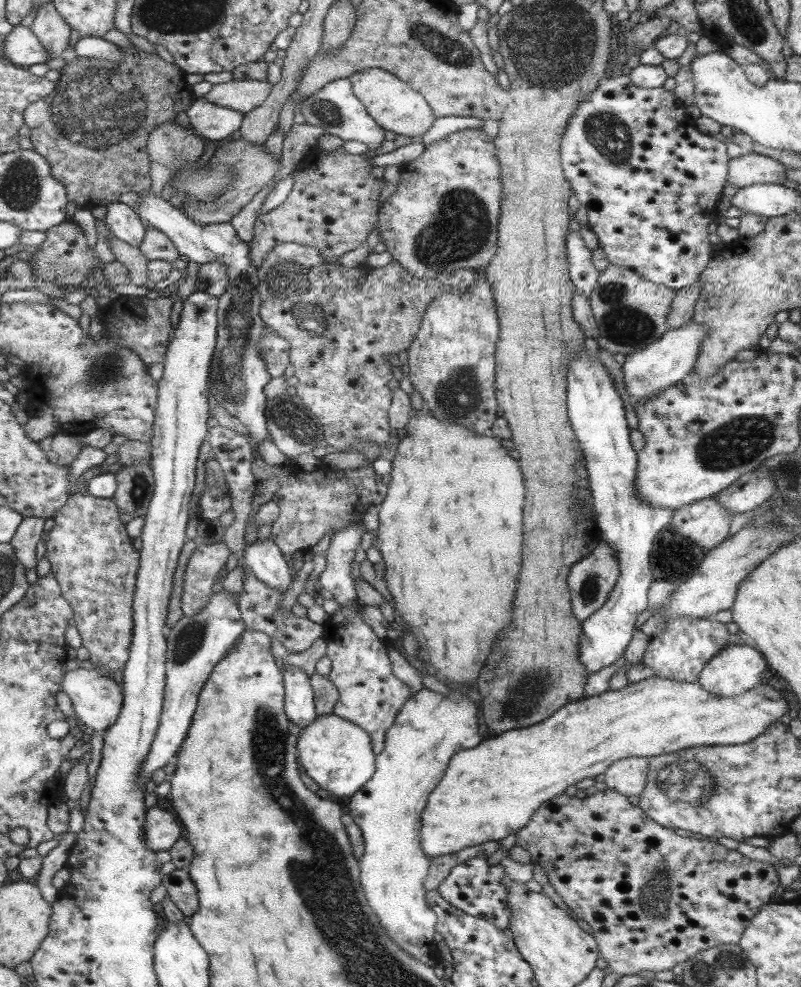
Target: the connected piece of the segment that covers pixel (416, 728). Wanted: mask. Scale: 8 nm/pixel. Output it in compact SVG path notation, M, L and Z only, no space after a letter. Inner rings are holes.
M421 689L415 694L411 694L411 698L404 703L404 706L397 712L396 719L393 720L393 725L385 731L385 742L384 750L380 754L376 754L375 765L376 770L373 771L372 778L369 782L365 783L363 787L360 788L355 794L349 797L349 804L347 808L349 809L349 816L353 821L355 826L361 829L364 842L363 854L359 857L359 881L361 888L365 892L366 900L369 906L376 913L376 917L380 921L380 924L385 928L386 932L390 936L390 939L397 945L399 945L403 952L407 952L409 956L415 958L415 960L423 961L425 964L435 964L435 946L431 944L433 942L433 924L435 920L438 920L436 913L432 909L427 908L425 904L425 899L423 898L423 888L421 888L421 882L424 882L425 878L428 876L428 870L431 866L429 859L420 844L420 815L424 811L424 806L428 802L428 796L431 794L432 790L440 782L440 778L443 776L443 772L448 768L449 759L452 759L457 752L465 751L474 747L477 747L482 743L485 737L479 736L477 733L477 709L472 703L470 698L466 695L461 695L457 692L449 690L447 695L437 695L437 693L431 693L428 689Z

